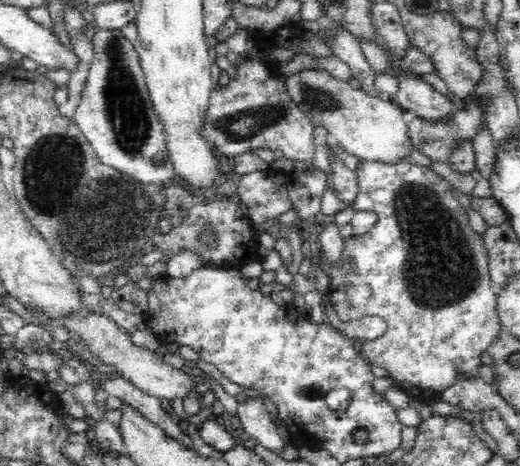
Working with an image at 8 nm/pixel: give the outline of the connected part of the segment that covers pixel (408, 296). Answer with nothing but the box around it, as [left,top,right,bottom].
[318,159,502,402]

